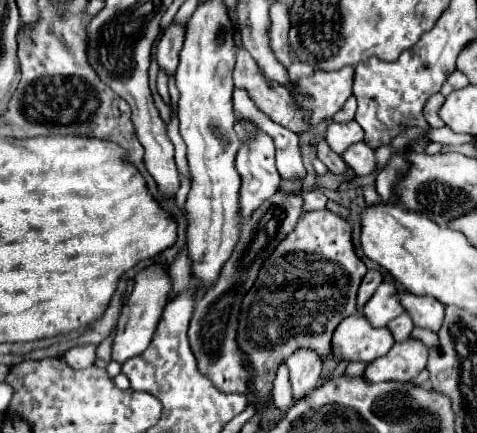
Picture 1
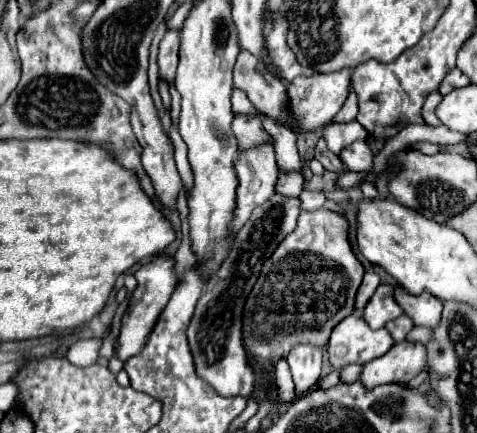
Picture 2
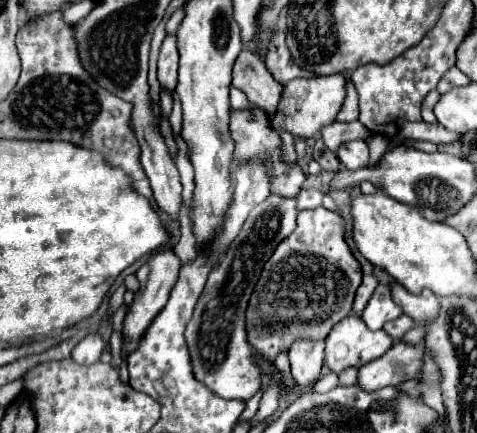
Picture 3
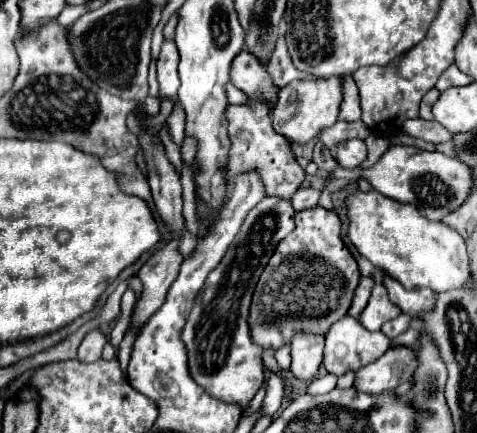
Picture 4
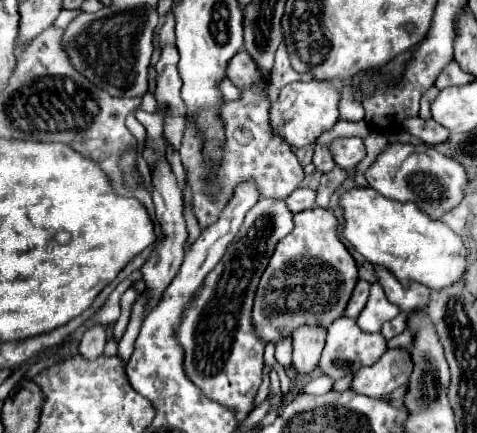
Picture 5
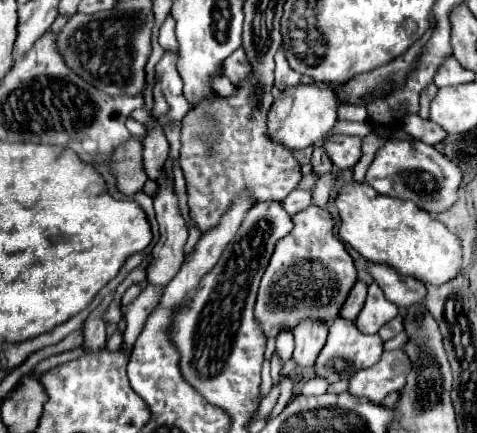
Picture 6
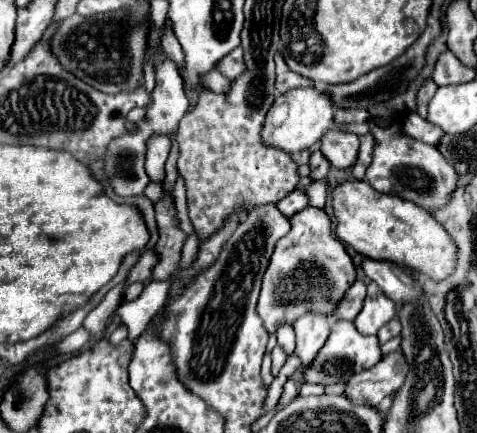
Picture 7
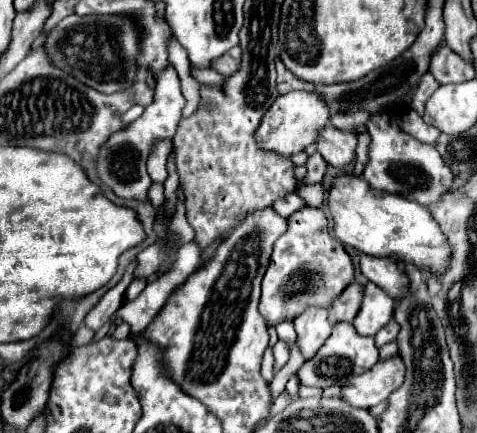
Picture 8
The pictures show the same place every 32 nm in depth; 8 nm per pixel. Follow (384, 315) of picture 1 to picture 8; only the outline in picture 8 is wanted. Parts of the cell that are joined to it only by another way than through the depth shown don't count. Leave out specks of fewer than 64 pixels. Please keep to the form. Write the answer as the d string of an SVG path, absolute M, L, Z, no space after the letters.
M366 282L360 312L356 314L352 326L360 336L374 336L380 328L384 328L392 320L394 304L396 302L382 288L378 288L372 282Z

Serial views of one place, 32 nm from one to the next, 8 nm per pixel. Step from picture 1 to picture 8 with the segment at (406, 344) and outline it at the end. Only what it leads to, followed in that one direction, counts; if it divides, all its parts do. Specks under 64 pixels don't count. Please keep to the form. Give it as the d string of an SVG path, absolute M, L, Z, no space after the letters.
M394 356L386 362L374 364L372 370L352 378L342 386L340 398L354 408L372 408L384 402L404 380L404 362Z

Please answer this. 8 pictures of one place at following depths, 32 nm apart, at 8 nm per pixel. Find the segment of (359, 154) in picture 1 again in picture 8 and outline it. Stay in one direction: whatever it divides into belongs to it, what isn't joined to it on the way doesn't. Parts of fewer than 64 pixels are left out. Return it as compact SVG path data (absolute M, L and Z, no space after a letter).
M324 126L322 132L316 138L318 152L322 158L332 164L332 166L344 166L354 160L354 150L356 150L356 136L342 132L334 126Z

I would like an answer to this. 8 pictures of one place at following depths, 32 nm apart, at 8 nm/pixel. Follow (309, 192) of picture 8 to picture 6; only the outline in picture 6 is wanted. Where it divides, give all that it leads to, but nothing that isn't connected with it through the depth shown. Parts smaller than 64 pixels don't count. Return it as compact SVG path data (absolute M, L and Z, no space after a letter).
M330 172L318 178L316 186L312 188L312 202L320 208L326 208L332 187L338 182L335 172Z

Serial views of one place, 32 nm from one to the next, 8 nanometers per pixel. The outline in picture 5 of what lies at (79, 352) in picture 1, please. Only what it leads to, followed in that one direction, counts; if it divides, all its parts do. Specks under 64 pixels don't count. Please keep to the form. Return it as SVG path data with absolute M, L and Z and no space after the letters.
M92 324L80 342L80 354L84 358L96 358L104 352L104 344L106 344L106 330L102 324Z

